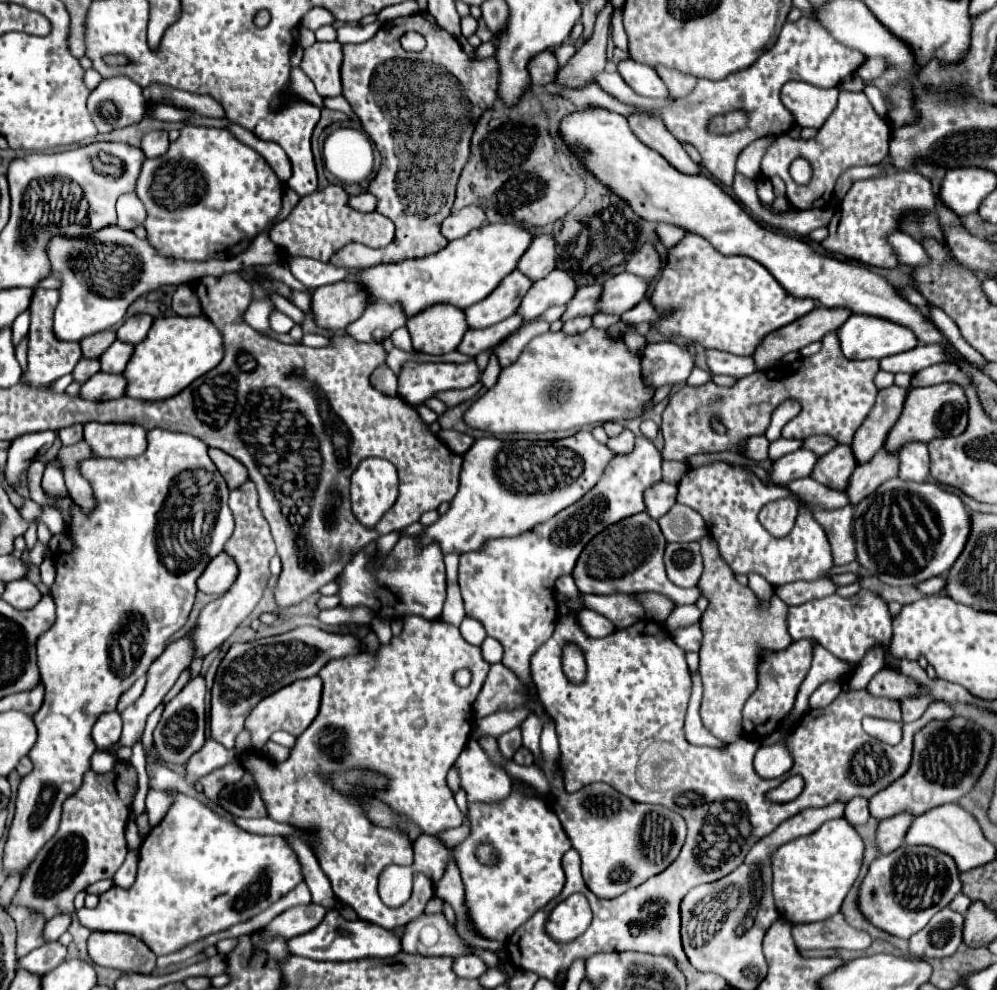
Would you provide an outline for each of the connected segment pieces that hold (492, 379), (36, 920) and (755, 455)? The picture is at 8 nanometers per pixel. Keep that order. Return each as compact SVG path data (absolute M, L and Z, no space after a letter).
M493 347L490 352L488 365L485 371L481 374L481 382L487 389L490 389L495 385L501 371L500 364L495 356L495 347Z
M9 906L7 912L17 922L17 958L27 956L33 948L39 948L39 944L45 944L41 940L41 930L45 926L45 920L39 914L19 906Z
M761 434L761 436L753 436L747 440L747 458L751 460L765 460L767 458L767 448L769 448L769 440Z

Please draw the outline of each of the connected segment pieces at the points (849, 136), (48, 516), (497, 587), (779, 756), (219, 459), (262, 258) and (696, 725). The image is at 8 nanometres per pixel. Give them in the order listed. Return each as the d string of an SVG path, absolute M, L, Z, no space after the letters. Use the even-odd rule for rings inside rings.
M839 92L839 102L827 122L819 128L817 136L811 140L793 140L789 134L777 136L773 144L767 148L761 170L763 176L781 176L785 186L787 186L787 198L793 208L797 210L807 210L807 208L827 207L829 201L834 197L834 188L843 170L849 166L857 165L875 165L881 162L887 156L889 150L889 136L891 128L885 118L881 118L873 106L869 104L867 96L863 92ZM795 158L805 158L811 168L813 176L811 182L805 186L799 186L793 182L789 176L789 166Z
M51 506L43 508L43 514L41 514L41 518L37 522L47 524L51 534L57 534L57 532L63 530L63 516L61 516L61 512L57 508L51 508Z
M637 438L631 456L615 456L601 480L573 506L555 514L535 532L517 538L489 540L483 552L469 552L459 558L459 586L467 616L479 620L487 636L503 646L503 664L529 688L529 660L549 640L557 624L557 602L553 584L559 576L571 574L583 548L607 526L645 510L643 492L661 482L661 452L647 438Z
M791 720L791 724L783 730L783 740L769 744L769 746L759 746L759 750L755 752L755 760L753 760L753 768L757 770L757 774L765 780L769 778L779 778L783 774L787 774L793 766L793 758L787 746L787 738L791 728L797 724L797 720Z
M211 448L209 456L211 456L213 464L217 466L217 470L221 472L221 476L225 478L229 490L235 490L247 482L247 468L239 460L235 460L233 456L229 456L217 448Z
M117 224L105 226L99 232L93 232L91 236L81 236L81 238L67 238L67 236L53 236L49 246L47 246L47 256L51 262L51 274L59 278L59 304L55 308L55 336L59 340L69 340L69 342L79 342L85 336L91 336L95 332L107 330L115 326L117 322L123 320L127 308L143 294L153 292L161 286L167 284L185 284L189 280L197 280L199 276L211 274L211 276L223 276L227 272L239 272L239 270L249 270L253 266L267 266L279 260L279 250L275 244L269 240L269 230L259 232L259 236L253 240L251 248L247 252L239 254L237 258L231 260L207 260L207 262L185 262L177 258L165 258L157 254L157 250L143 238L137 238L133 232L121 230Z
M699 672L691 674L691 678L693 678L693 694L691 694L689 710L687 710L687 718L685 718L685 736L687 736L687 742L691 742L695 746L725 748L725 742L721 742L719 738L711 736L711 732L707 732L707 728L703 728L703 722L701 722L701 716L699 716L699 704L701 704L703 684L701 684Z

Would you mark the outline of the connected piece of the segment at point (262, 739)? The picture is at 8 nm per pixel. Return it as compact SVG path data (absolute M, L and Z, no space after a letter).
M319 676L297 680L281 688L273 696L263 698L261 704L247 718L247 730L251 730L251 736L253 736L253 748L261 750L275 730L285 730L293 736L303 734L309 728L309 724L315 720L319 712L319 702L321 702L321 678Z

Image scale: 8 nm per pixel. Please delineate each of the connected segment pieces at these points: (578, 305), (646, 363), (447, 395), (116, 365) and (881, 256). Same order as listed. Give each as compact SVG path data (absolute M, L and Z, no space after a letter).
M603 284L593 286L581 286L571 304L567 304L567 312L561 320L569 320L575 316L595 316L597 314L597 302L603 294Z
M663 340L653 346L649 344L643 350L641 368L643 380L651 388L659 388L663 384L681 384L691 374L693 356L685 346Z
M475 384L473 388L465 388L465 390L459 390L459 392L443 392L443 396L439 396L439 400L443 400L449 408L453 408L453 406L459 406L461 402L473 398L479 390L481 390L481 384Z
M115 340L99 358L101 360L101 372L123 372L131 354L133 354L131 344L125 344L121 340Z
M895 172L871 180L859 180L851 186L847 196L841 200L831 224L829 224L829 238L821 242L821 246L829 252L843 254L851 260L869 266L893 268L897 266L897 258L887 244L887 234L897 228L899 216L907 210L933 210L935 198L931 190L931 182L911 172Z

